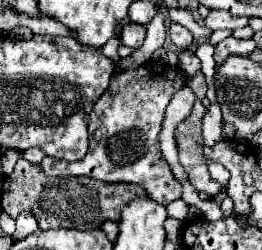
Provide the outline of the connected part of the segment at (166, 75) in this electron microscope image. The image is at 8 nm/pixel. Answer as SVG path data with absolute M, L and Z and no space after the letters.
M146 62L146 64L138 66L136 70L116 72L112 76L110 88L98 98L98 102L94 104L94 108L90 112L90 122L88 122L90 148L88 148L86 156L78 162L66 162L66 160L46 156L40 164L44 174L46 176L90 176L90 178L96 178L102 182L132 182L132 184L140 184L142 188L146 188L148 196L152 200L156 200L158 204L166 206L168 202L178 200L182 196L182 184L174 178L170 166L166 164L166 160L160 154L158 134L162 130L164 112L166 112L166 106L168 106L172 94L176 90L180 90L184 84L186 84L186 74L180 68L170 68L168 64L162 64L162 62Z

